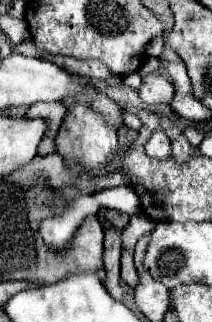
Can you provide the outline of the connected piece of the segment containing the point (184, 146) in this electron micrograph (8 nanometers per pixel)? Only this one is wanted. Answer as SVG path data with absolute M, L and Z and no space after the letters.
M179 133L177 139L171 143L171 151L177 161L185 161L191 155L191 143L187 141L187 137L183 133Z

